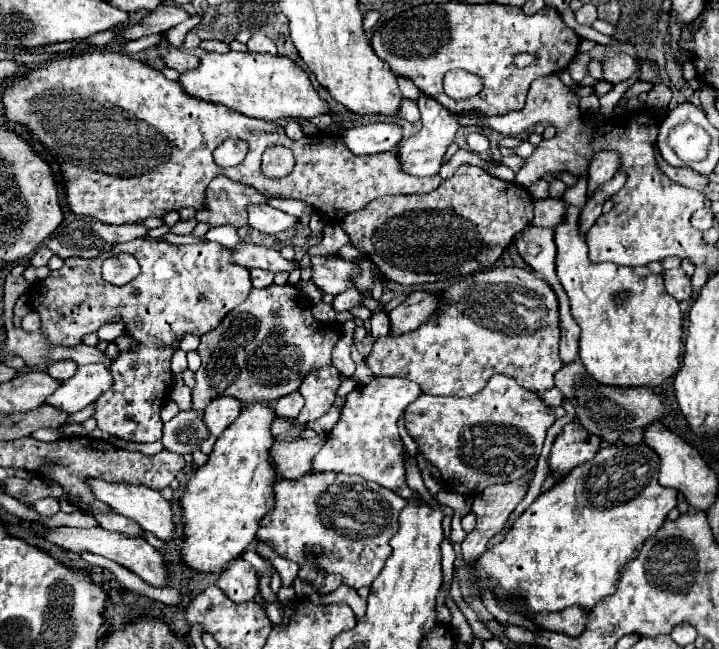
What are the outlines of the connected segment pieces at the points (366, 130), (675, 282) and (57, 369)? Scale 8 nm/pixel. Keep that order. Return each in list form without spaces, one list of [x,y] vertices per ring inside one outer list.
[[[370,123],[352,127],[344,133],[344,143],[356,155],[396,151],[400,139],[402,139],[402,127],[396,123]]]
[[[682,267],[670,269],[670,271],[662,271],[662,277],[664,277],[666,293],[672,295],[676,301],[684,301],[684,299],[692,297],[690,277],[682,271]]]
[[[68,359],[68,361],[56,361],[56,363],[50,363],[46,371],[48,371],[54,379],[58,379],[58,381],[66,381],[66,379],[70,379],[70,377],[76,373],[76,369],[78,369],[78,363]]]

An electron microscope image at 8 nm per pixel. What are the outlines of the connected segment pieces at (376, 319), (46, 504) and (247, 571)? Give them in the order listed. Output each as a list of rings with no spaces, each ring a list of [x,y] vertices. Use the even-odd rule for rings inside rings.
[[[384,311],[374,313],[372,319],[370,319],[370,325],[372,325],[370,333],[372,333],[374,339],[378,339],[382,335],[388,335],[390,333],[390,317],[388,317],[388,313],[384,313]]]
[[[44,497],[44,499],[38,499],[36,503],[34,503],[34,509],[40,513],[40,515],[54,515],[58,509],[60,509],[60,505],[58,505],[58,499],[54,499],[54,497]]]
[[[236,559],[218,579],[218,587],[232,599],[232,601],[252,601],[258,593],[258,577],[250,563],[244,559]]]

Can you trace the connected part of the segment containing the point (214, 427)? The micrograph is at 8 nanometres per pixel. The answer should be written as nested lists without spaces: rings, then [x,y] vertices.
[[[218,397],[204,409],[204,423],[212,437],[218,437],[240,413],[242,403],[234,397]]]

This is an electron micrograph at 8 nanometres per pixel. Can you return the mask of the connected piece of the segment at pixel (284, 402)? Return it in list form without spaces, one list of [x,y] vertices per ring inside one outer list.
[[[290,393],[288,397],[280,397],[274,405],[278,417],[298,417],[300,409],[304,407],[304,397],[300,393]]]

